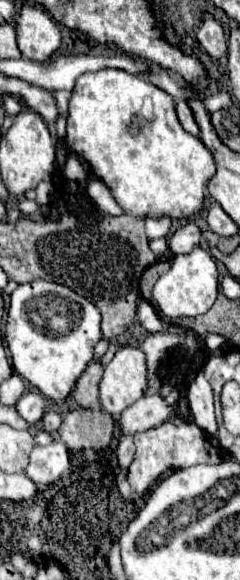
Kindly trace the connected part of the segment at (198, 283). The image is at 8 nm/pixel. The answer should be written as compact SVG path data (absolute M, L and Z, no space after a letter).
M195 248L191 254L177 254L173 258L169 272L165 272L157 280L153 288L153 298L165 316L199 316L213 306L217 298L217 282L217 266L213 258L203 248Z

